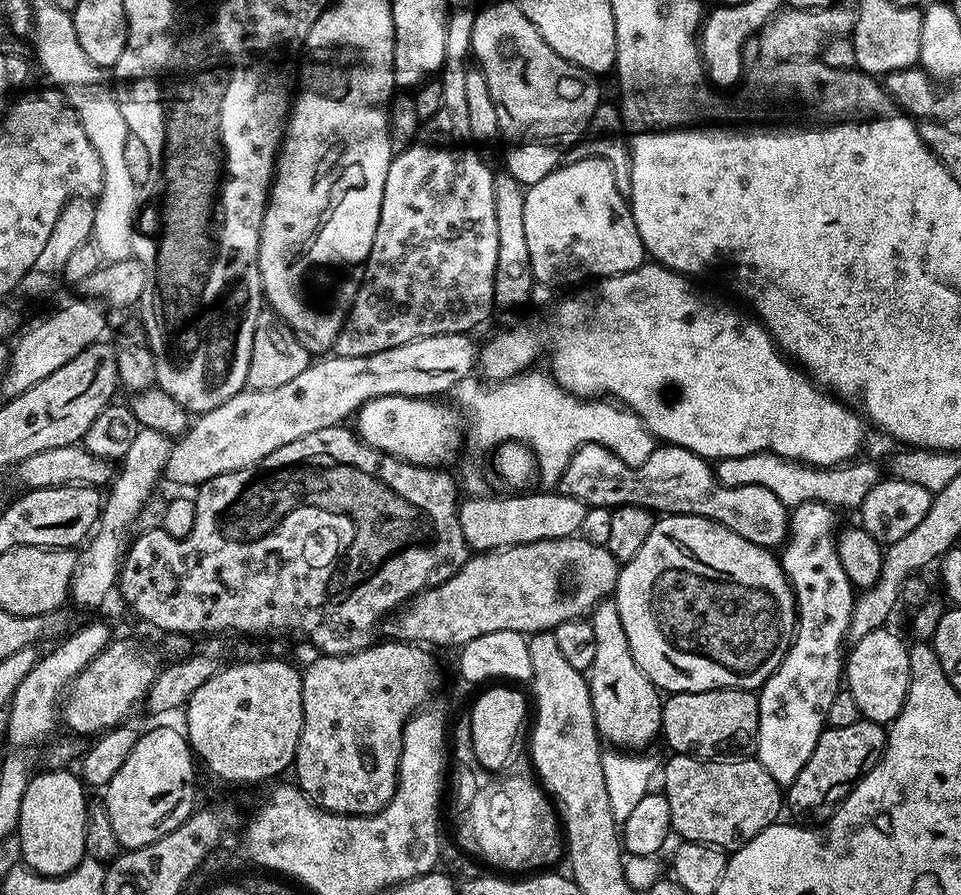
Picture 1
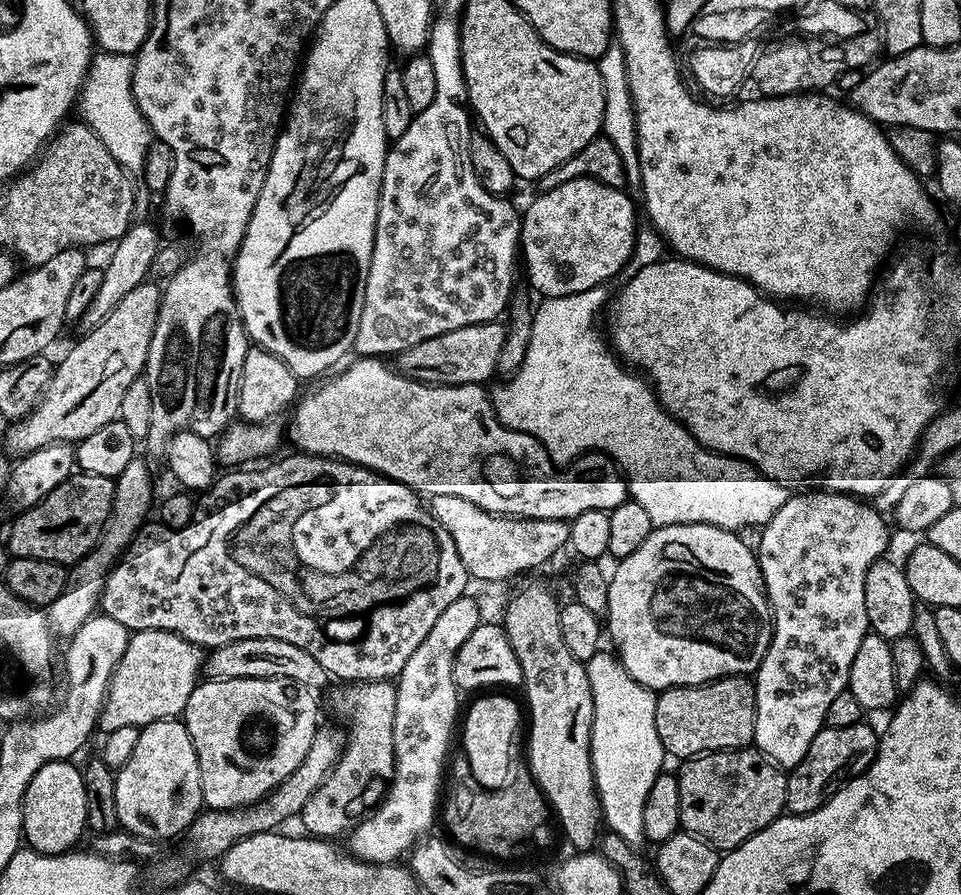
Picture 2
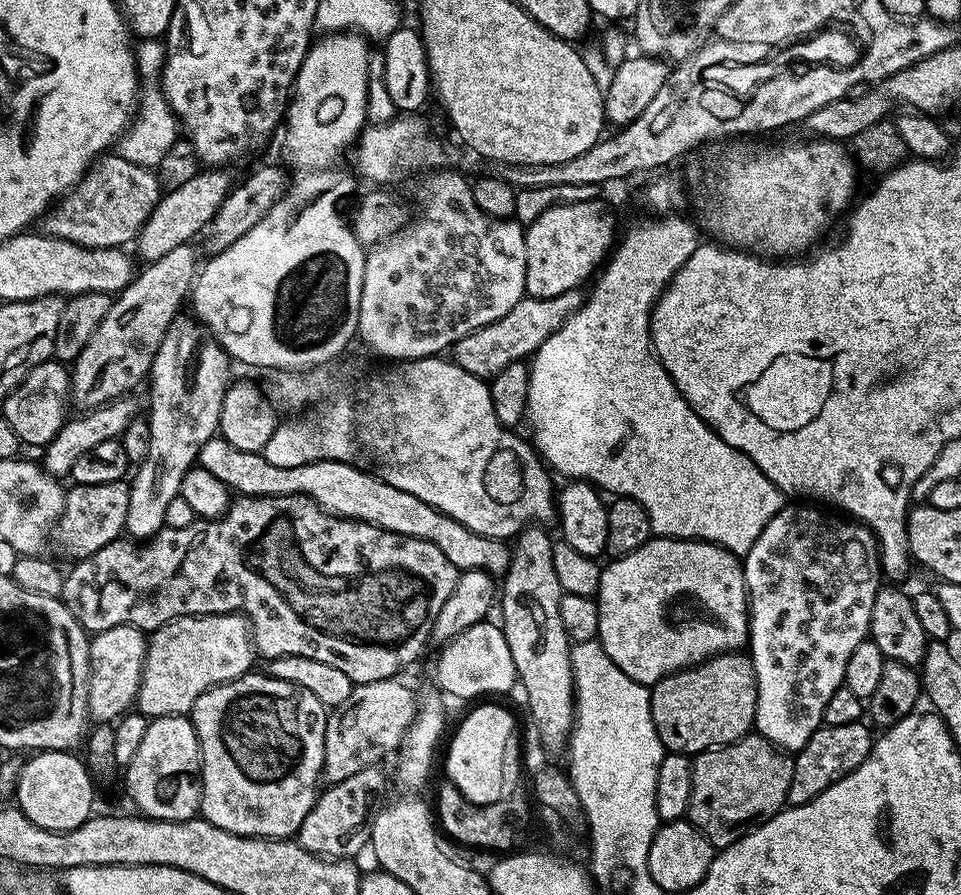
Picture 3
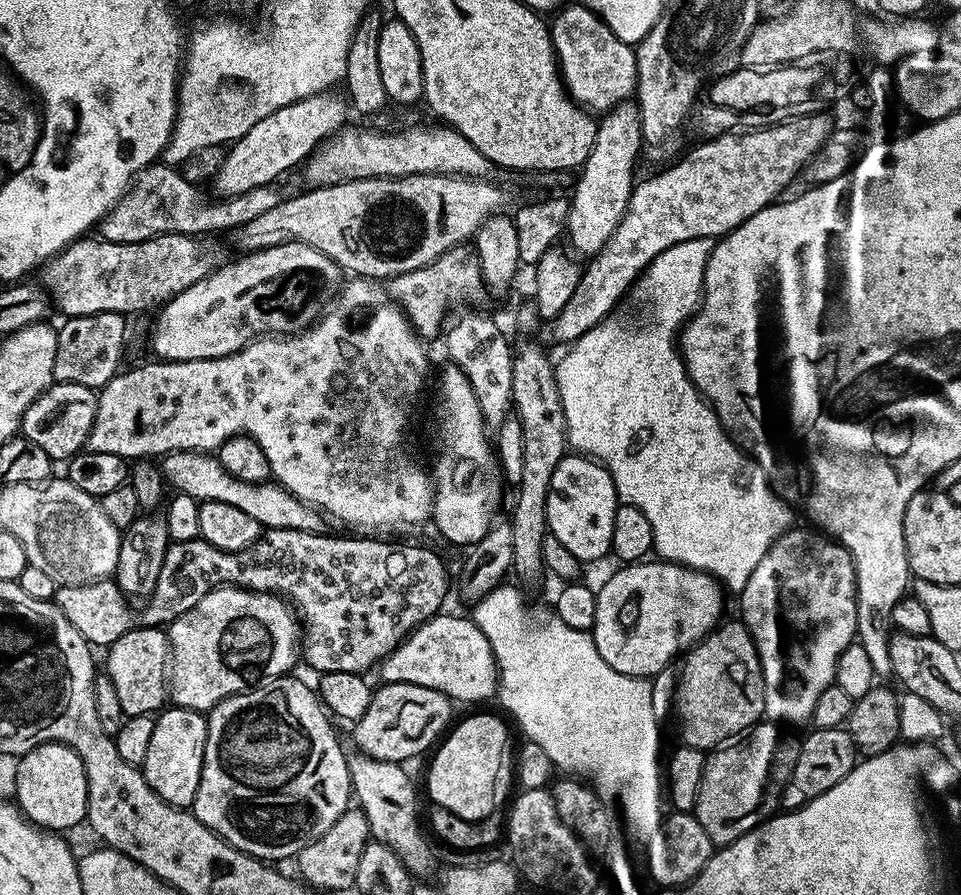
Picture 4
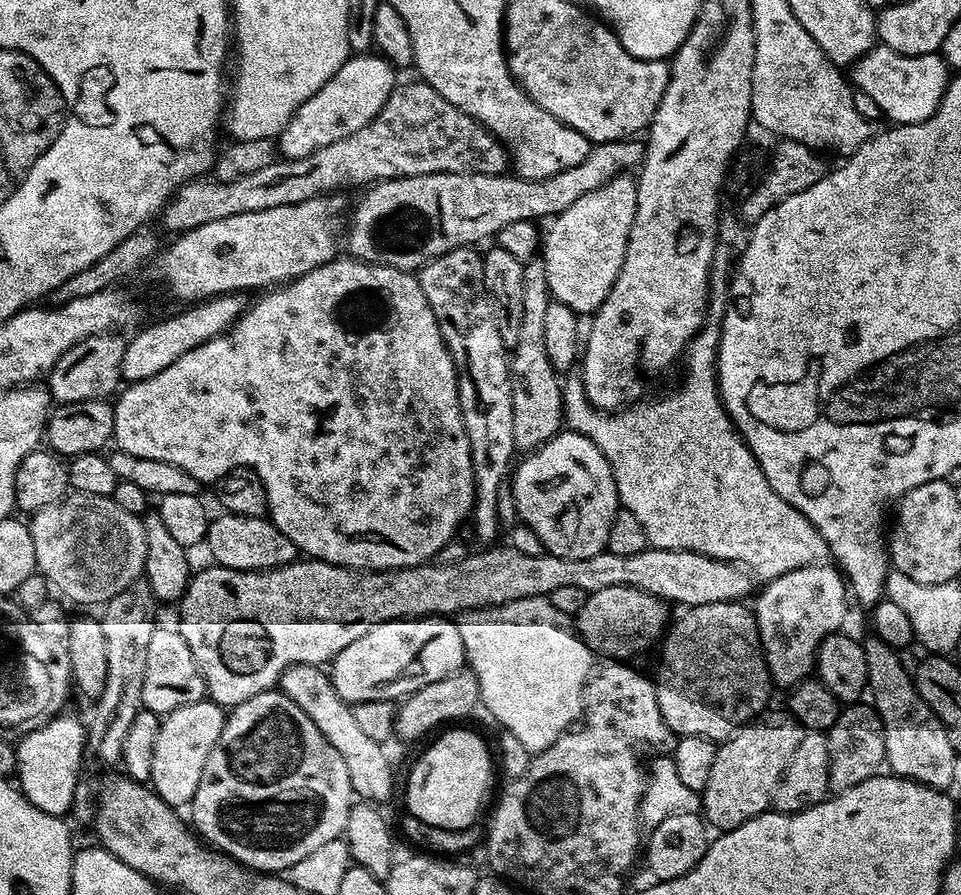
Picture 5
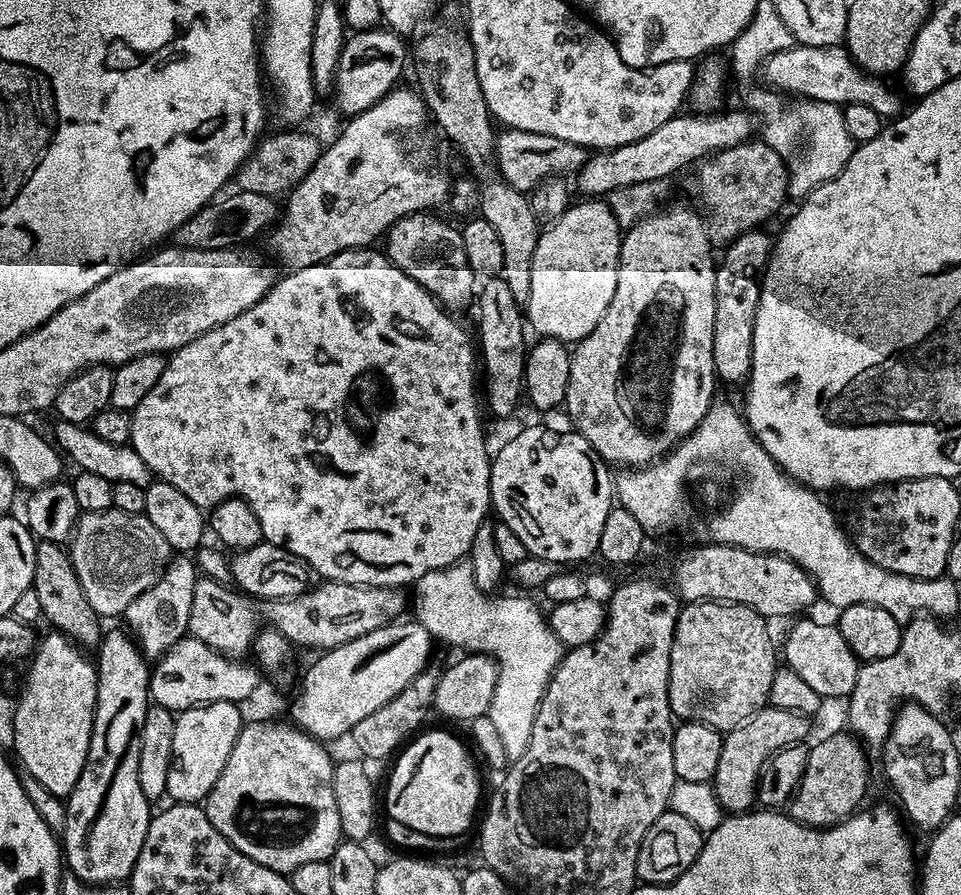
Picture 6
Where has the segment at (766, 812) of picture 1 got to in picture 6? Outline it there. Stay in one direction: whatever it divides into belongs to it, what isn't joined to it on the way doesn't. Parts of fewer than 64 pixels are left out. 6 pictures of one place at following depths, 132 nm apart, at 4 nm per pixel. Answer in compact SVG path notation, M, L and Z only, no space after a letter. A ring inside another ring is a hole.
M766 706L755 712L749 720L742 722L742 726L730 730L724 736L722 754L718 757L718 770L710 783L725 813L743 814L757 803L760 771L781 748L804 742L809 725L809 717L800 712Z

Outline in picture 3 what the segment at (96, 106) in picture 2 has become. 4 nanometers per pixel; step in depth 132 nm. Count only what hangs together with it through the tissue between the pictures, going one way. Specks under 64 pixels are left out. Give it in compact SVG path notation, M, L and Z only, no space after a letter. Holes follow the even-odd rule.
M141 39L134 48L136 54L136 68L140 78L141 93L138 97L136 114L129 123L127 132L118 141L118 154L126 158L126 162L140 164L144 168L155 169L158 162L174 146L178 138L178 121L167 98L162 91L162 69L166 59L166 44L163 39Z

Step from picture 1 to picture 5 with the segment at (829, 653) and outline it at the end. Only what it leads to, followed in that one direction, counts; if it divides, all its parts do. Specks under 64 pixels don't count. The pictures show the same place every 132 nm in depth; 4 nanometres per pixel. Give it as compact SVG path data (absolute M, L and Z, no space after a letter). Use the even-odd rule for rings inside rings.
M828 562L807 564L798 570L790 570L778 578L763 585L760 597L754 603L756 625L760 631L760 646L764 649L764 662L768 666L771 683L783 690L791 690L803 680L813 675L816 666L816 654L821 642L833 634L839 633L844 624L844 615L848 612L850 592L839 567Z

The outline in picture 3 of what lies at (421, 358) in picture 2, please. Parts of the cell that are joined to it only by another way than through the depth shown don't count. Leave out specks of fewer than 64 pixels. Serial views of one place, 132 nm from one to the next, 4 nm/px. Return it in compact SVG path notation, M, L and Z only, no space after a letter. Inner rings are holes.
M580 288L570 290L566 294L558 294L558 298L534 298L525 295L524 299L517 302L502 318L474 330L463 336L457 344L450 349L451 359L455 360L462 370L474 374L478 379L488 382L506 366L519 360L527 361L570 318L581 306L584 305L586 296Z

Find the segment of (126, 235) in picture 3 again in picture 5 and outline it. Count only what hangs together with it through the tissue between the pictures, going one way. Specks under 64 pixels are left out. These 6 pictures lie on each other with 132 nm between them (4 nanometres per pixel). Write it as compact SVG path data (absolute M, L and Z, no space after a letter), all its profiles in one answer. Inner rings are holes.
M423 82L415 83L404 85L401 83L396 86L376 116L366 122L360 130L332 145L314 150L308 157L300 157L297 160L281 159L279 162L268 164L262 170L254 170L254 174L246 174L234 182L222 182L215 178L197 178L181 184L172 193L172 199L162 209L165 226L172 231L172 234L189 232L191 228L197 228L206 222L218 222L234 214L250 214L258 210L270 210L274 206L290 206L298 202L306 202L314 196L344 190L340 188L352 188L355 184L371 186L382 180L397 180L407 176L421 176L422 174L501 175L506 168L504 145L489 135L476 120L462 114L454 106L450 106L438 93L433 91L430 85Z

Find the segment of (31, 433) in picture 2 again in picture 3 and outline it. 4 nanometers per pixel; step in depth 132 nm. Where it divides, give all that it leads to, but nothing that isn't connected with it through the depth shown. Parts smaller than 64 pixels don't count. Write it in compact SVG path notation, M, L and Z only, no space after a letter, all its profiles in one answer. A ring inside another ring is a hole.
M189 242L180 245L171 250L168 254L158 258L152 263L145 263L141 272L140 269L133 275L128 285L120 291L113 299L110 310L106 314L106 318L102 318L102 322L98 326L98 330L94 330L94 334L90 338L90 342L86 342L86 350L82 350L82 354L70 368L72 377L72 394L71 403L76 404L77 409L91 410L101 408L103 404L110 404L113 400L119 400L127 397L128 392L140 379L147 377L152 371L152 363L158 354L158 346L162 346L162 338L166 334L166 330L172 324L177 316L181 315L183 306L189 299L193 283L198 275L198 260L196 264L196 244Z

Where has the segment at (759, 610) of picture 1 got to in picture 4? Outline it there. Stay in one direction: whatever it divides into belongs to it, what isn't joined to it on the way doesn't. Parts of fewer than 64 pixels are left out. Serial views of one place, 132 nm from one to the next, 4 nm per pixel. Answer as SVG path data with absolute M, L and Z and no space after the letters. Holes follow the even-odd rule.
M659 558L624 564L596 592L592 640L598 646L598 654L602 654L602 658L610 662L614 670L627 676L655 678L721 623L725 615L723 595L725 593L718 581L706 572L699 572L697 568L686 568L682 564L665 562Z

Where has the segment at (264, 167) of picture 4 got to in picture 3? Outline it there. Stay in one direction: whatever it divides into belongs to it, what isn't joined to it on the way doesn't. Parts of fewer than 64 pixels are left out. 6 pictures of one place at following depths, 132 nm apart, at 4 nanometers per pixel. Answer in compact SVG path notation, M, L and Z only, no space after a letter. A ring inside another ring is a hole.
M206 168L196 173L194 178L178 189L161 195L158 206L150 214L150 218L137 233L136 247L141 261L152 263L168 254L175 247L193 241L207 227L221 208L223 200L232 189L230 176L222 168Z

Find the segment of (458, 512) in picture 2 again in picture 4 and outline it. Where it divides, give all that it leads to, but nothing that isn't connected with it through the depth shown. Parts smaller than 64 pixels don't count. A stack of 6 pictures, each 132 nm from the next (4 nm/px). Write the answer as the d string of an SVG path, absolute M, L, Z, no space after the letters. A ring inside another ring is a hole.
M170 452L159 461L160 475L164 477L167 487L181 496L189 496L198 502L226 502L226 506L238 506L242 514L254 518L261 529L285 528L299 532L317 531L318 513L309 504L303 504L294 494L275 482L251 484L234 478L222 466L215 455L202 452Z

